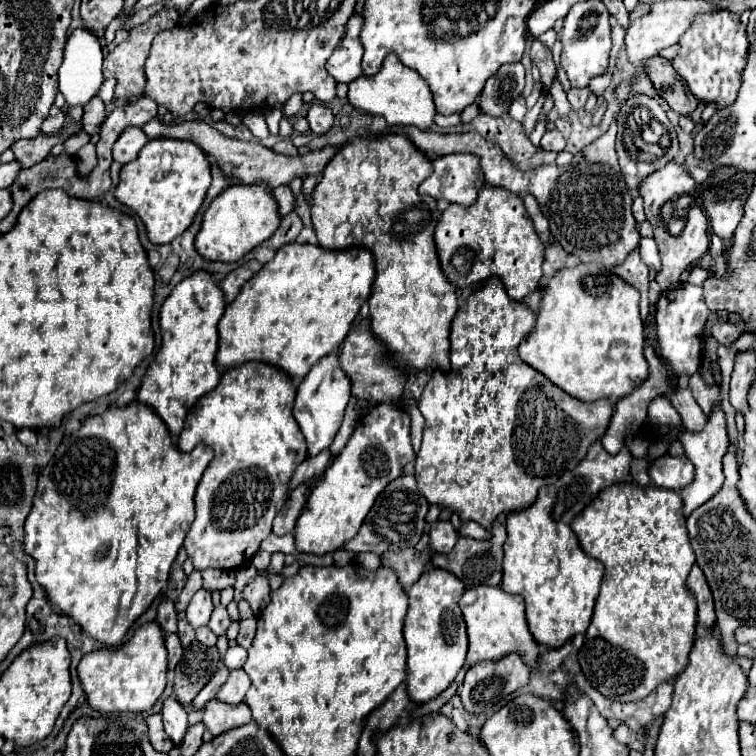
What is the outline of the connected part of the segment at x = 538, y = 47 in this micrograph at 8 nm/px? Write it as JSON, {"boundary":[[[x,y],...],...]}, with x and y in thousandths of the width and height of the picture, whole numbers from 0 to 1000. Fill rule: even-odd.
{"boundary":[[[708,52],[705,60],[702,60],[702,81],[705,81],[705,86],[710,86],[710,91],[713,91],[713,97],[716,97],[718,120],[724,123],[726,115],[729,115],[729,107],[731,107],[731,102],[734,102],[737,89],[734,89],[734,83],[731,83],[731,78],[729,78],[729,67],[726,67],[716,54],[710,54],[710,52]]]}

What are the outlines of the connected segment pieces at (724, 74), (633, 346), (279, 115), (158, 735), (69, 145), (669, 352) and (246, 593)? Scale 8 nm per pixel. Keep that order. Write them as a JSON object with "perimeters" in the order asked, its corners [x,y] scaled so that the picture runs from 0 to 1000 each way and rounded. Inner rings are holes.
{"perimeters":[[[[962,12],[946,20],[930,20],[917,28],[917,33],[898,52],[898,70],[890,78],[890,89],[909,107],[911,120],[925,134],[946,134],[951,142],[962,142],[972,134],[975,118],[980,112],[980,94],[985,89],[988,49],[985,36],[978,22]]],[[[774,348],[758,356],[742,356],[718,382],[710,427],[705,438],[689,451],[687,472],[697,483],[718,493],[739,515],[769,530],[806,528],[808,533],[813,533],[837,520],[837,515],[845,512],[858,496],[858,483],[851,470],[853,443],[851,425],[845,419],[845,393],[848,390],[843,382],[837,382],[832,374],[827,374],[819,364],[808,358],[792,358],[792,353]]],[[[364,142],[364,144],[358,144],[358,147],[353,149],[353,168],[356,168],[356,173],[358,173],[361,179],[369,176],[369,163],[372,163],[374,155],[377,155],[377,152],[374,152],[374,144],[372,144],[372,142]]],[[[197,946],[192,951],[192,956],[197,962],[197,978],[200,978],[202,991],[210,993],[210,996],[224,996],[231,988],[231,983],[218,972],[216,956],[213,956],[213,946]]],[[[104,173],[104,176],[94,179],[91,184],[86,184],[83,194],[86,194],[86,202],[99,205],[99,202],[102,202],[110,192],[115,192],[115,189],[118,189],[118,179],[112,179],[112,173]]],[[[903,374],[893,382],[877,385],[869,398],[869,454],[872,470],[882,480],[882,485],[898,496],[917,496],[927,483],[927,462],[930,462],[930,433],[935,425],[938,409],[930,398],[930,380]]],[[[340,761],[337,766],[332,766],[324,774],[324,779],[319,782],[319,790],[332,798],[335,808],[337,808],[337,816],[340,816],[343,808],[348,806],[348,800],[356,798],[356,784],[358,784],[358,779],[356,779],[353,763],[351,761]]]]}

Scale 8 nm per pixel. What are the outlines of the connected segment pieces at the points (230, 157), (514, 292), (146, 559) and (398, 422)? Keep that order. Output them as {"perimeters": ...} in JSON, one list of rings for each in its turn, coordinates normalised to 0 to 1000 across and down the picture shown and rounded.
{"perimeters":[[[[213,155],[200,157],[197,163],[187,165],[187,171],[192,173],[192,179],[197,184],[202,181],[234,181],[234,184],[250,184],[258,187],[261,192],[266,192],[266,197],[279,205],[284,210],[284,216],[292,221],[292,226],[303,234],[316,237],[319,242],[337,242],[337,239],[351,239],[356,242],[356,247],[369,247],[369,245],[380,245],[388,234],[409,234],[409,231],[419,231],[430,224],[433,213],[438,210],[438,205],[443,205],[446,194],[430,194],[425,200],[414,200],[406,205],[393,205],[393,208],[380,208],[380,205],[369,205],[361,197],[353,197],[343,189],[332,189],[332,187],[316,187],[311,181],[295,179],[292,173],[287,173],[284,168],[274,165],[271,160],[255,157],[255,160],[239,160],[239,163],[216,163]]],[[[642,245],[623,274],[599,269],[586,279],[573,316],[581,332],[583,353],[604,382],[615,382],[655,364],[665,372],[671,390],[689,398],[713,380],[721,324],[700,290],[689,258],[684,255]]],[[[184,530],[171,533],[165,538],[149,536],[142,544],[136,544],[134,549],[115,552],[107,560],[104,570],[94,573],[91,578],[86,578],[81,583],[81,589],[75,591],[73,604],[54,623],[49,655],[46,655],[46,663],[44,663],[44,673],[41,673],[41,679],[36,684],[36,692],[33,692],[33,729],[46,737],[46,761],[49,761],[49,769],[60,776],[65,795],[70,800],[75,800],[81,806],[81,811],[86,811],[94,819],[99,819],[107,827],[107,832],[115,835],[123,845],[128,845],[128,848],[134,848],[139,853],[155,856],[163,848],[168,832],[176,827],[176,821],[218,779],[221,766],[224,766],[224,755],[229,750],[229,742],[231,742],[237,726],[242,724],[242,713],[245,713],[245,708],[247,708],[247,702],[250,702],[250,697],[253,697],[253,692],[258,687],[255,657],[258,657],[261,639],[263,639],[269,623],[274,620],[274,615],[279,612],[279,607],[282,607],[282,594],[269,589],[269,586],[261,589],[250,599],[234,597],[234,589],[229,586],[229,578],[226,578],[224,567],[218,565],[218,560],[213,557],[213,552],[197,536],[189,536]]],[[[504,533],[491,541],[470,565],[456,594],[443,602],[440,612],[435,612],[430,626],[417,636],[406,660],[406,679],[398,679],[390,694],[393,726],[401,731],[430,734],[467,713],[499,655],[530,628],[541,610],[549,607],[552,602],[544,594],[541,552],[536,544],[515,533]]]]}

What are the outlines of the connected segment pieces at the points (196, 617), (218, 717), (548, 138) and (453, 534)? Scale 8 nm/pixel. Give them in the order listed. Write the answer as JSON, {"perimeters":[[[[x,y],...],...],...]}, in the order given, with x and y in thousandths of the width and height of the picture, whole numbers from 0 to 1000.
{"perimeters":[[[[263,779],[250,803],[247,803],[247,821],[261,832],[266,827],[274,827],[276,824],[276,816],[282,811],[282,795],[279,795],[279,782],[274,779]]],[[[279,925],[269,940],[269,956],[284,975],[308,964],[308,962],[324,959],[329,954],[332,954],[332,940],[324,930],[303,933],[290,925]]],[[[737,171],[724,173],[718,179],[718,184],[716,184],[716,197],[721,197],[721,200],[737,200],[739,202],[739,200],[747,197],[747,181]]],[[[583,687],[570,694],[567,708],[570,708],[567,724],[578,731],[594,731],[599,726],[599,721],[604,718],[604,710],[607,710],[607,705],[597,694],[597,689],[583,689]]]]}

